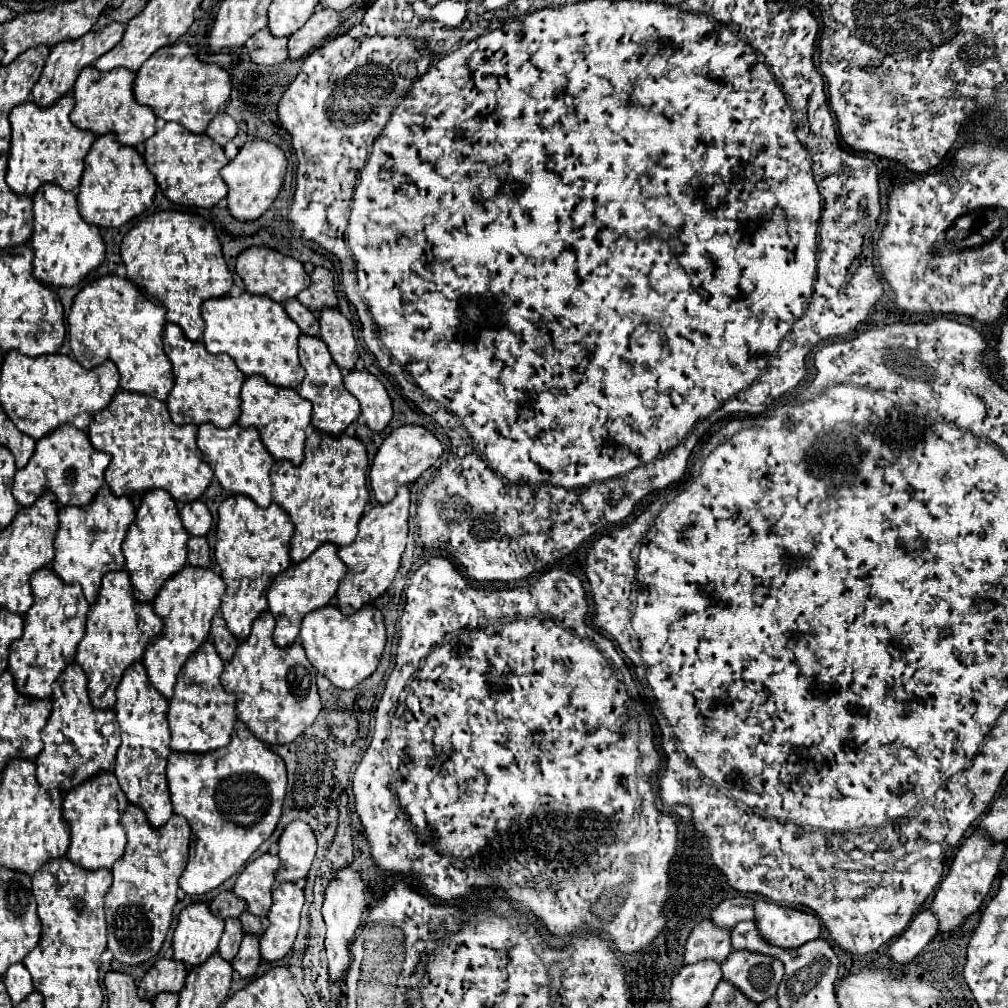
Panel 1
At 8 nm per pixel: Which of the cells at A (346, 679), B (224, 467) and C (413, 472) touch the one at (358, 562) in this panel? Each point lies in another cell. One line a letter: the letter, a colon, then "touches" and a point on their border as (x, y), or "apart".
A: touches (352, 612)
B: apart
C: touches (394, 496)

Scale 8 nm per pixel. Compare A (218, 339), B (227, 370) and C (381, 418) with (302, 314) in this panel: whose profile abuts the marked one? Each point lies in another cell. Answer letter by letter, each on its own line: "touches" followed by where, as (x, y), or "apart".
A: touches (291, 319)
B: apart
C: apart

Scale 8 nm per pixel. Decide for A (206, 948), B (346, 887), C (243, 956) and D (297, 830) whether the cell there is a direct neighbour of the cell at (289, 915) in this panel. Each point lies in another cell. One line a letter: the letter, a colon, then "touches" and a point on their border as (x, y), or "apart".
A: apart
B: apart
C: touches (259, 948)
D: touches (286, 880)

